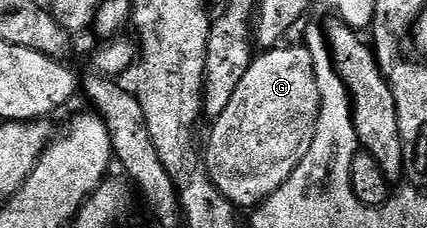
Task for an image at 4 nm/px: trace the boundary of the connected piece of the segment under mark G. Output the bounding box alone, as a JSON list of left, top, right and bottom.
[204,46,320,206]

